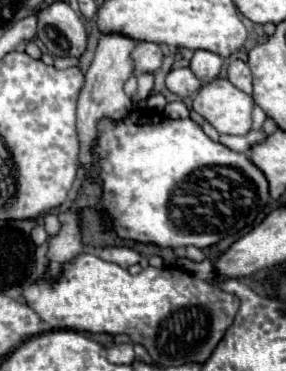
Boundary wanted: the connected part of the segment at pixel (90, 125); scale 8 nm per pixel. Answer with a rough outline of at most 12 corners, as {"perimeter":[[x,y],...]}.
{"perimeter":[[122,33],[98,41],[78,97],[80,165],[102,117],[122,119],[132,101],[122,85],[134,73],[138,41]]}

